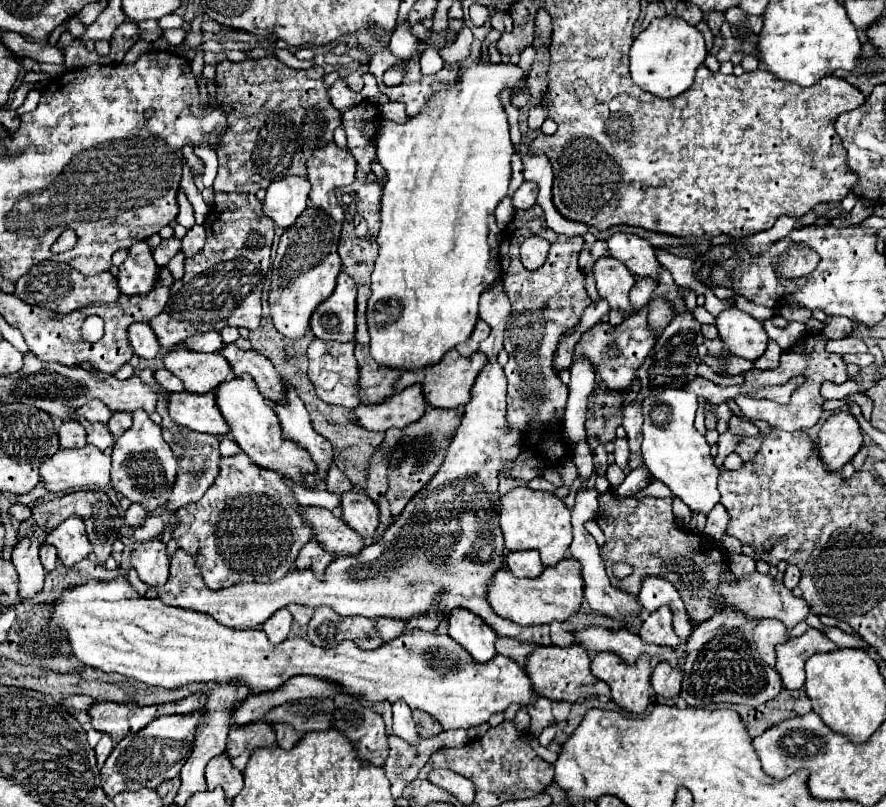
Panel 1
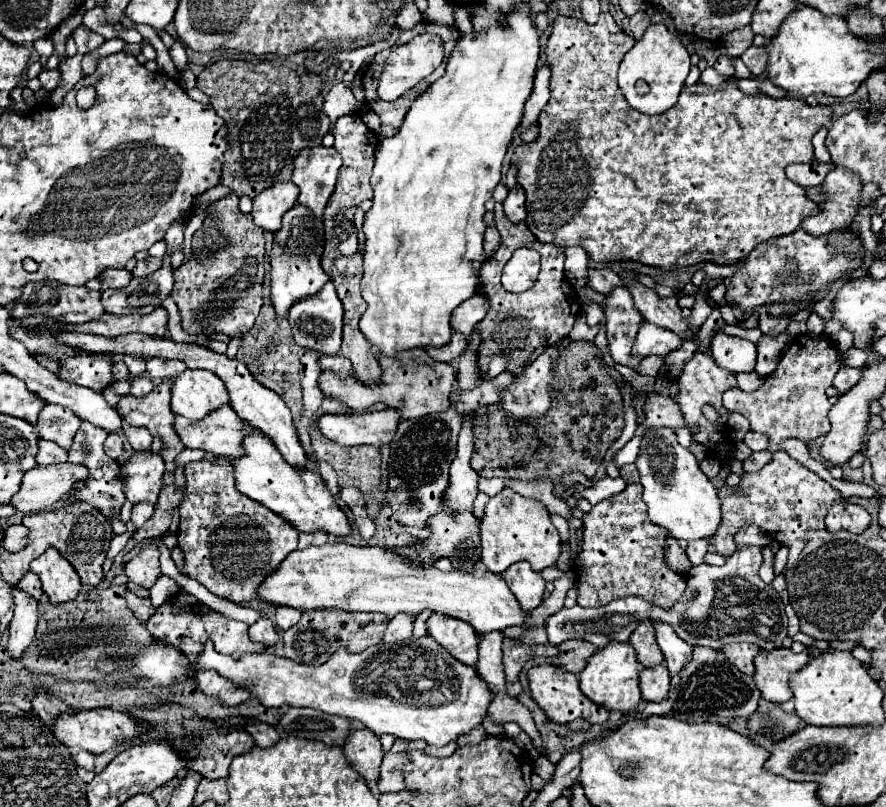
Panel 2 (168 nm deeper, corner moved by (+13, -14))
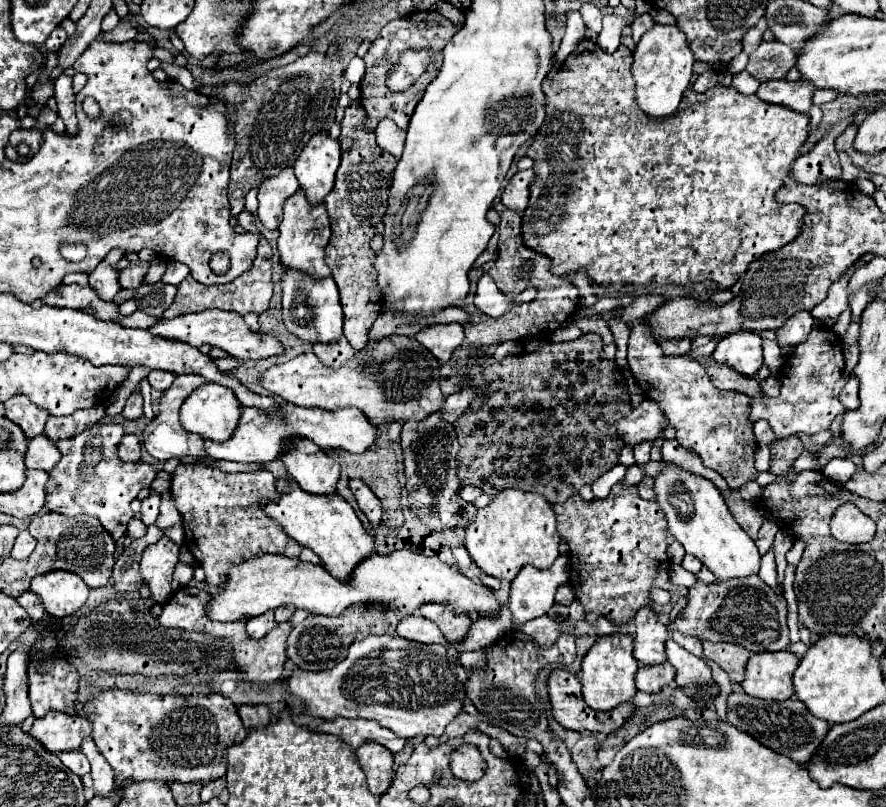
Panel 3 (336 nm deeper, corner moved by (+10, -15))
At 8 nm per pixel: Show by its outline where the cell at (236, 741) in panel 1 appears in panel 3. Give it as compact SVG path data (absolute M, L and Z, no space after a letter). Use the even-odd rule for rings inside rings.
M106 690L90 698L84 706L84 716L92 724L92 738L114 770L114 780L120 786L126 780L164 780L164 782L212 782L226 774L226 750L246 738L246 728L230 698L222 694L192 694L192 696L158 696L136 694L124 690Z

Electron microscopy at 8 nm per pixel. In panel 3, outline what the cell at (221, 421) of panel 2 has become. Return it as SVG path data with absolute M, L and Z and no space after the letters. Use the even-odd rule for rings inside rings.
M282 404L280 408L264 414L258 408L244 408L240 416L240 424L232 436L224 444L212 444L204 440L206 452L216 460L234 460L234 462L272 462L286 452L292 440L308 438L322 450L340 448L346 452L364 452L372 446L378 436L378 428L368 422L368 418L356 408L338 408L338 410L322 410L322 408L298 408L294 404Z

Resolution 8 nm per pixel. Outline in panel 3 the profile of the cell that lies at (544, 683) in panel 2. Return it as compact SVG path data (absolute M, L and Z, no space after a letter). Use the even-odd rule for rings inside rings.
M554 670L550 674L548 692L550 692L550 702L552 702L552 714L560 722L560 726L566 728L566 730L576 730L576 732L588 730L588 732L612 734L636 712L636 704L634 702L624 702L618 708L614 708L612 712L596 712L596 710L588 708L588 704L582 698L582 688L580 688L578 678L574 674L570 674L570 672L564 672L564 670Z

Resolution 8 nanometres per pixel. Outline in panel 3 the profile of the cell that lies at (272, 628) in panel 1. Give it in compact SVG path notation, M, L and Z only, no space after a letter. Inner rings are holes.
M268 610L268 612L260 614L260 616L254 616L254 618L248 618L246 620L246 632L248 632L250 638L262 638L274 626L276 626L276 622L274 622L274 612L272 610Z

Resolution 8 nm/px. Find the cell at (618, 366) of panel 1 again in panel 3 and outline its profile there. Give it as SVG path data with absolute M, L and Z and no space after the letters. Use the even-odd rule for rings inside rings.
M680 338L680 340L664 340L664 344L660 344L660 346L666 356L682 356L690 350L690 344L692 344L692 340Z

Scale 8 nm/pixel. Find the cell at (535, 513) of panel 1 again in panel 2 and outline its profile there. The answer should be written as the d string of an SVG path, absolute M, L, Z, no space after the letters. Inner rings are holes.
M503 489L493 495L481 519L481 561L493 573L503 573L517 561L529 561L533 571L543 571L557 563L561 555L561 537L553 527L545 505L537 499L527 499L513 489Z

